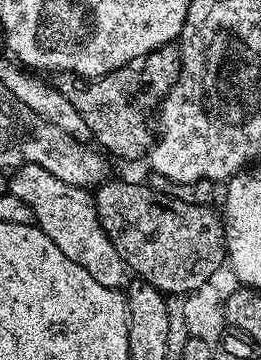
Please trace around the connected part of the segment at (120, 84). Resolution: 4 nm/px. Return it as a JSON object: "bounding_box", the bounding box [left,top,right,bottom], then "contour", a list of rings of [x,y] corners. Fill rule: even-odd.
{"bounding_box":[53,44,179,161],"contour":[[[170,44],[162,45],[160,49],[138,57],[130,65],[123,65],[103,77],[60,73],[54,78],[53,86],[73,103],[74,110],[85,121],[90,136],[95,141],[99,140],[98,144],[112,158],[124,157],[127,161],[135,161],[142,153],[144,156],[153,144],[153,125],[147,122],[147,116],[150,113],[152,116],[153,110],[174,87],[178,77],[179,51],[174,44]]]}

